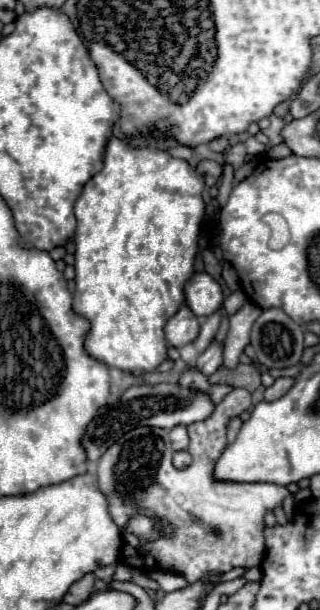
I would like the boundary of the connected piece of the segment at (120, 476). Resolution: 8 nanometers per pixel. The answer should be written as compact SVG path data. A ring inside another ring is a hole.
M234 388L216 406L212 418L200 424L198 462L178 470L172 464L174 450L168 442L168 430L138 426L116 440L96 462L100 490L108 496L110 516L124 528L132 514L158 514L174 524L172 538L158 538L152 544L140 544L134 534L124 532L122 560L138 570L162 568L182 574L188 582L198 582L206 574L222 574L232 568L254 568L264 556L264 512L274 510L290 494L284 486L262 482L222 482L214 478L214 466L228 446L226 430L232 418L238 418L252 406L250 392Z

